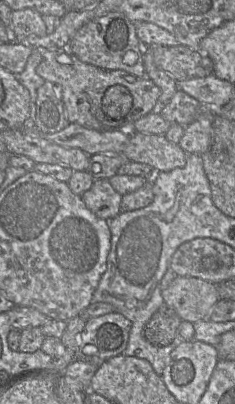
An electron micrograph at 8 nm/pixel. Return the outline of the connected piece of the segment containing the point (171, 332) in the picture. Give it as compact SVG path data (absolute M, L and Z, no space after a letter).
M163 304L144 327L144 337L155 346L167 346L179 338L182 319L177 312Z

